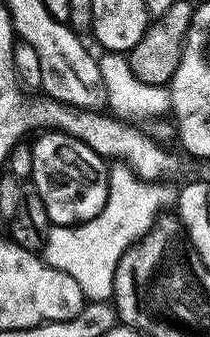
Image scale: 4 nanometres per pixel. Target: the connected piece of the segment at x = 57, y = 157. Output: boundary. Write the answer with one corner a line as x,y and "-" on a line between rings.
43,132
33,142
30,185
45,204
52,227
77,226
99,217
105,208
109,166
103,157
81,140
68,134

